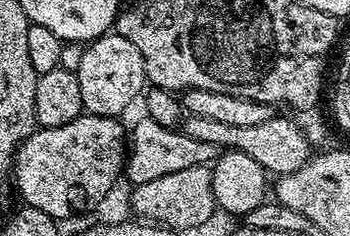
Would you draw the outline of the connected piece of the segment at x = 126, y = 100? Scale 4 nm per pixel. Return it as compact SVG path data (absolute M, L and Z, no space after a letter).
M114 33L102 35L86 44L81 57L81 65L75 72L77 81L81 81L81 101L83 110L89 115L122 116L122 111L144 94L148 86L145 73L145 61L140 51L125 41L125 37Z

